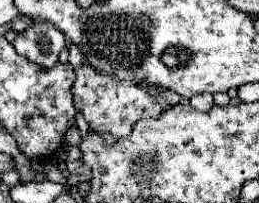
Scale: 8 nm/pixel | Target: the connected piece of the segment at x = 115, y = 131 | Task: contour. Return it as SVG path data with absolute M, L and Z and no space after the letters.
M85 61L75 67L75 81L71 93L75 99L75 109L79 109L89 127L105 139L105 145L113 145L117 139L127 137L141 117L159 117L163 115L163 111L179 103L179 95L169 89L159 87L159 93L151 95L147 91L147 85L141 85L137 81L117 81L115 77L93 73L93 69L85 65Z

